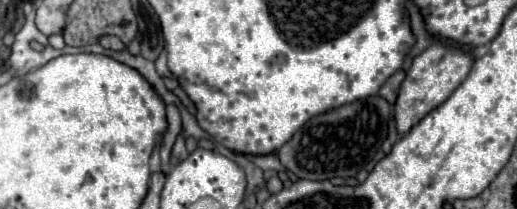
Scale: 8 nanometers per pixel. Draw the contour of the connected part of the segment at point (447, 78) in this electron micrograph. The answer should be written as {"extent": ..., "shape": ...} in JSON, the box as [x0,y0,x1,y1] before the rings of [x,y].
{"extent":[394,44,472,136],"shape":[[[432,44],[422,54],[418,54],[412,60],[412,66],[406,72],[406,78],[400,84],[400,90],[398,90],[398,96],[396,96],[396,102],[394,102],[396,132],[400,136],[404,136],[432,108],[440,106],[458,88],[458,84],[468,76],[470,68],[472,68],[472,56],[468,56],[462,50],[446,48],[442,44]]]}

